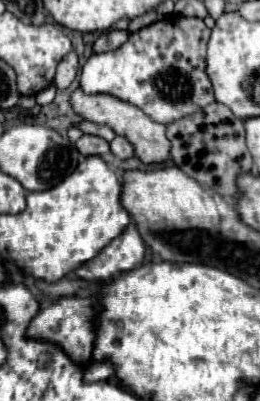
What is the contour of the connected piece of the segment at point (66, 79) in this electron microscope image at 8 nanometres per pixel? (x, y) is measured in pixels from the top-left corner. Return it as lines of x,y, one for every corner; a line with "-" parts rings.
71,51
69,55
65,55
61,59
61,63
57,65
57,73
55,73
55,87
59,89
65,89
73,83
75,75
77,75
77,69
79,69
79,63
77,63
77,53

